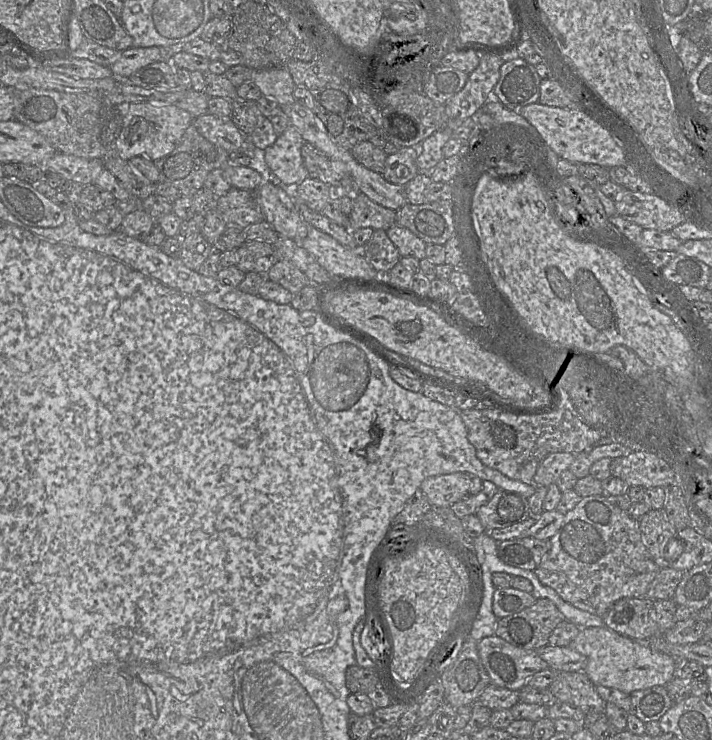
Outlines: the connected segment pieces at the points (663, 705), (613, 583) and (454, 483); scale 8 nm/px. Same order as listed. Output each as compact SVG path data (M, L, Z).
M666 686L634 691L630 694L630 699L632 713L644 723L659 721L672 706Z
M603 495L581 498L579 503L564 515L564 521L561 527L549 540L550 549L545 554L539 566L534 570L540 582L553 588L563 600L572 604L576 608L601 617L609 607L619 599L645 597L651 582L660 570L659 566L652 560L649 550L644 544L638 520L631 518L626 511L611 504Z
M455 472L430 476L423 480L421 490L432 506L451 507L469 495L471 476L467 472Z

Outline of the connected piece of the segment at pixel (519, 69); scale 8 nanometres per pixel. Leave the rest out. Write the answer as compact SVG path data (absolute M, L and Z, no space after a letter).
M518 57L506 61L488 101L501 102L509 109L539 101L541 78L535 66Z

